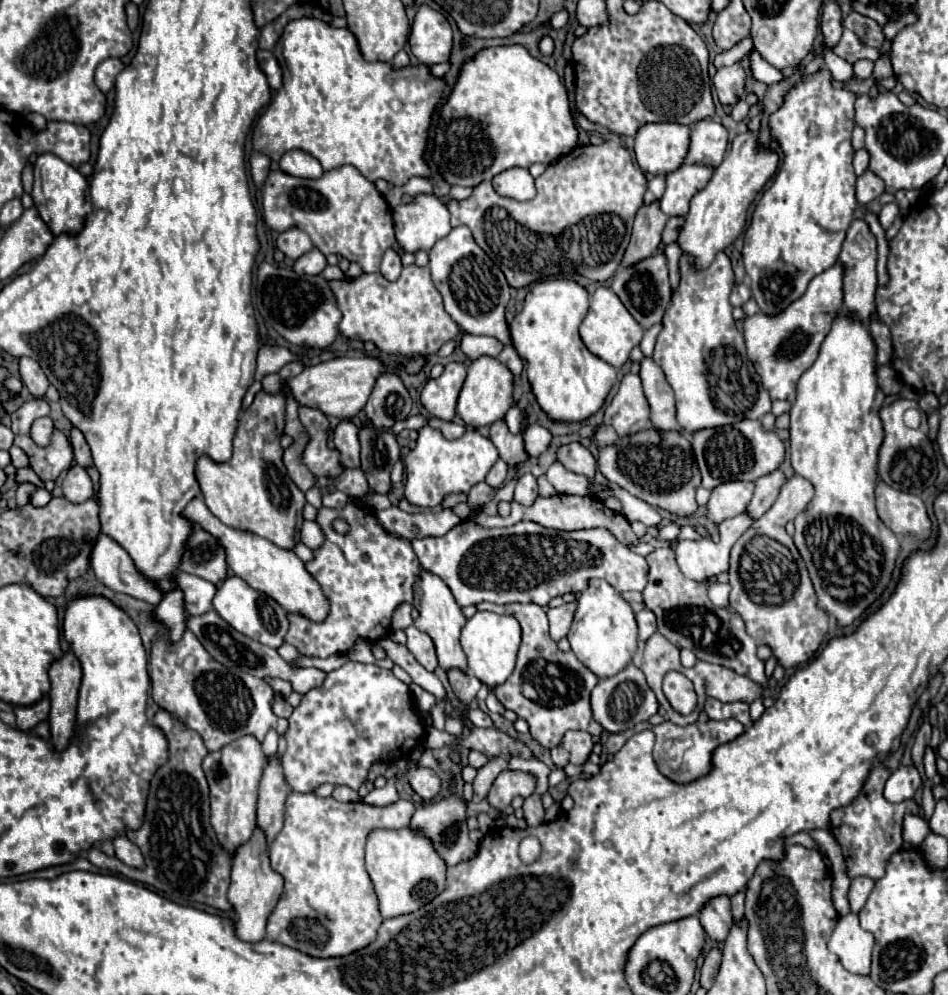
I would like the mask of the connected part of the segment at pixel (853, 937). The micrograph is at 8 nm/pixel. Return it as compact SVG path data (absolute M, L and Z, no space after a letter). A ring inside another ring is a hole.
M849 913L845 917L839 917L829 939L829 951L839 957L841 965L847 971L857 975L869 975L873 943L873 935L859 925L859 917Z

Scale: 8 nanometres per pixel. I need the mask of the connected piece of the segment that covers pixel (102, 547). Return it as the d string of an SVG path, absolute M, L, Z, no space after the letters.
M99 533L97 541L91 549L89 565L95 573L95 577L109 589L133 595L151 605L159 603L161 595L159 595L159 591L155 591L155 585L147 583L147 579L143 579L143 575L139 575L139 571L131 563L131 557L127 555L127 551L123 551L123 547L119 547L107 535Z

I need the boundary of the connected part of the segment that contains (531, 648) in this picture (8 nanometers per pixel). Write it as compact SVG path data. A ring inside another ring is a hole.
M511 603L505 605L505 613L519 621L523 629L523 641L515 671L505 683L495 687L499 703L523 717L529 723L531 737L545 749L557 747L563 741L563 735L571 729L581 729L593 737L599 737L603 727L593 719L589 707L589 693L597 683L597 675L583 667L573 653L563 653L557 649L557 643L549 637L549 625L543 607L535 603Z

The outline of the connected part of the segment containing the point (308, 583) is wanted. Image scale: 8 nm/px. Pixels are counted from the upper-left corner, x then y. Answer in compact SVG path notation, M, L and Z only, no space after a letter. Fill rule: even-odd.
M193 499L185 513L187 519L191 519L195 525L203 527L205 531L211 531L211 535L215 535L219 539L219 543L223 543L225 551L227 551L227 565L233 569L233 573L237 577L241 577L243 581L247 581L253 589L267 593L269 597L273 597L285 611L289 613L299 613L315 623L321 623L327 619L329 615L329 599L325 597L321 585L315 581L315 577L307 571L305 563L293 553L293 551L285 551L275 547L271 541L247 533L247 531L235 531L227 525L223 525L205 505L203 499Z

